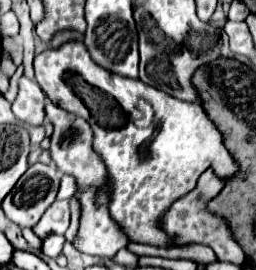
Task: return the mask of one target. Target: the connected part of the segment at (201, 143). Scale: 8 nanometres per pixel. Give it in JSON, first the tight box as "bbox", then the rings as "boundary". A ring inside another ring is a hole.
{"bbox":[34,41,238,247],"boundary":[[[68,41],[68,43],[60,45],[58,49],[46,49],[46,51],[38,53],[36,59],[34,59],[34,71],[36,71],[36,81],[38,81],[38,85],[44,89],[46,97],[48,97],[54,105],[58,105],[58,107],[62,107],[62,109],[66,109],[66,111],[70,111],[70,113],[74,113],[74,115],[78,115],[78,117],[84,117],[84,119],[92,125],[92,129],[94,129],[94,151],[98,151],[98,153],[102,155],[106,167],[108,167],[108,175],[110,175],[110,185],[112,185],[110,215],[112,215],[112,219],[118,221],[118,223],[122,225],[122,229],[124,229],[134,241],[138,241],[138,243],[150,243],[150,245],[160,245],[160,247],[168,247],[168,245],[172,245],[172,239],[158,227],[158,219],[164,215],[164,211],[166,211],[178,197],[182,197],[182,195],[186,195],[188,191],[192,191],[194,185],[196,185],[196,181],[198,181],[198,177],[200,177],[206,169],[214,169],[214,173],[216,173],[218,177],[222,177],[222,179],[230,179],[230,177],[238,171],[238,165],[230,159],[230,153],[228,153],[226,147],[222,145],[222,135],[220,135],[220,131],[218,131],[218,129],[214,127],[214,123],[208,119],[208,115],[204,113],[204,109],[202,109],[200,103],[184,103],[184,101],[180,101],[180,99],[174,99],[172,95],[166,95],[164,91],[158,91],[156,87],[150,87],[150,85],[142,83],[140,79],[124,79],[122,75],[114,75],[112,71],[106,71],[104,67],[98,67],[98,63],[94,63],[94,61],[90,59],[90,53],[86,51],[86,45],[84,45],[82,41]],[[138,97],[146,97],[146,99],[154,105],[154,109],[156,109],[156,118],[152,105],[146,99],[141,98],[138,107],[142,110],[144,116],[140,120],[132,121],[132,117],[134,117],[134,113],[136,113]],[[150,137],[152,137],[152,143],[150,143],[150,155],[148,155],[148,159],[142,159],[142,157],[140,157],[140,147],[142,147],[142,143],[146,143]]]}

